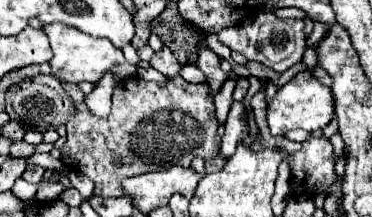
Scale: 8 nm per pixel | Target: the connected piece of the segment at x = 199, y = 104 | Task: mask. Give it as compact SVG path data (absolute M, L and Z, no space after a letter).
M140 77L118 81L112 95L112 111L106 119L100 119L90 113L84 101L84 93L78 89L78 85L64 83L62 87L72 97L78 113L66 125L68 135L66 135L66 143L62 147L60 159L68 169L76 169L94 181L96 185L94 195L116 197L116 195L122 195L120 181L124 177L142 175L156 169L170 169L172 165L190 167L194 157L202 157L208 161L218 155L222 137L218 135L218 129L216 129L216 113L214 113L214 103L208 97L208 83L194 85L184 81L182 77L170 79L166 87L160 87L150 81L142 81Z

